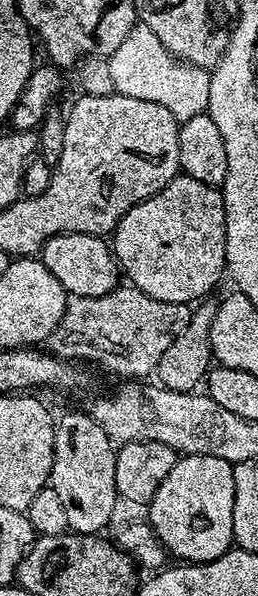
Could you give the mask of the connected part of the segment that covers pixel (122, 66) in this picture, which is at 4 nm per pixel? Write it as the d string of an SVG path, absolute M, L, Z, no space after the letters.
M140 23L133 25L131 31L127 31L127 37L123 39L123 43L115 47L115 51L109 57L109 62L111 63L111 79L115 83L113 88L115 93L131 95L131 99L147 99L147 103L159 103L159 107L167 107L167 111L171 111L171 115L175 115L179 123L187 119L195 119L195 115L208 110L211 99L210 70L201 69L198 65L186 65L185 62L172 57L167 47L159 43L159 38L155 36L155 31L151 31L151 27Z

